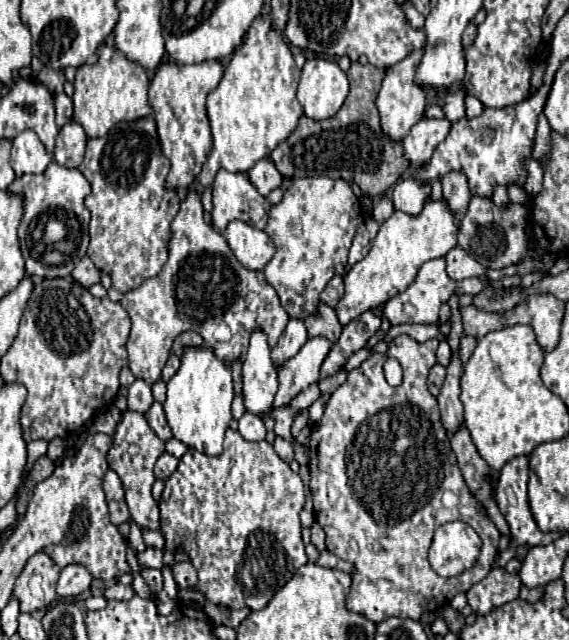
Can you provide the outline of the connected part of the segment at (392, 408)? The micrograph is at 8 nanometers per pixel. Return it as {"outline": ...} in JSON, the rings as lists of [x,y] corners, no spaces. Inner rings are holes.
{"outline":[[[398,335],[396,339],[392,339],[388,355],[396,357],[404,369],[402,385],[390,387],[382,371],[384,355],[370,355],[360,367],[352,369],[346,383],[342,383],[332,393],[322,421],[312,427],[310,435],[310,491],[314,499],[316,521],[326,533],[326,549],[354,565],[354,571],[350,573],[352,589],[346,597],[346,607],[352,613],[360,613],[374,623],[380,623],[388,617],[418,621],[424,611],[440,609],[444,603],[450,603],[456,593],[468,591],[474,583],[484,579],[498,555],[500,531],[482,511],[480,501],[466,487],[450,449],[450,439],[442,429],[436,397],[430,395],[426,385],[428,371],[436,363],[438,343],[438,339],[418,343],[408,335]],[[446,489],[454,491],[460,499],[458,515],[456,509],[446,509],[440,501]],[[456,519],[474,527],[474,531],[482,539],[482,553],[474,571],[466,571],[466,575],[458,575],[454,579],[442,579],[428,563],[428,549],[434,531],[440,525]]]}

